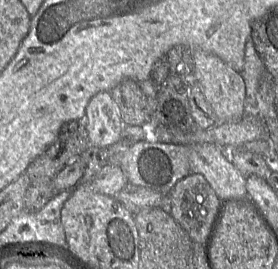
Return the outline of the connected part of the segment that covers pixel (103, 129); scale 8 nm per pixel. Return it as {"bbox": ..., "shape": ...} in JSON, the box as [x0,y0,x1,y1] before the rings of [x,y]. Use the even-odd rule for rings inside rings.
{"bbox":[81,91,124,148],"shape":[[[109,91],[99,92],[90,99],[81,123],[89,145],[97,148],[116,143],[124,128],[118,106]]]}

